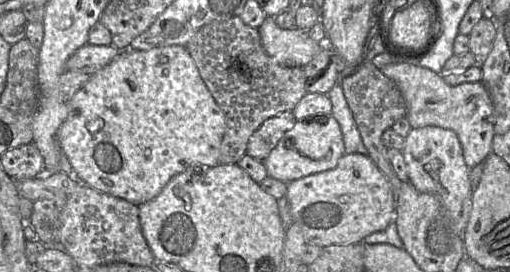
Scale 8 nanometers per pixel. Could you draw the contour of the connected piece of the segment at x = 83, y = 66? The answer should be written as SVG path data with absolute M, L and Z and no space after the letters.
M85 44L77 49L67 60L66 70L76 70L90 75L115 59L120 50L110 45Z

